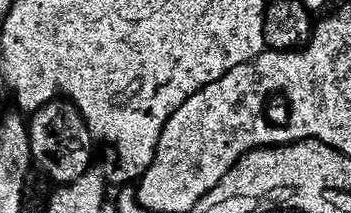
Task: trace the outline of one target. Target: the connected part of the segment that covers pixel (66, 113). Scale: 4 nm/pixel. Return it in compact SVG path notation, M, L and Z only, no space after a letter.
M51 104L35 111L28 125L32 160L59 186L74 183L87 174L94 164L92 158L96 144L82 114L69 104L58 105Z

